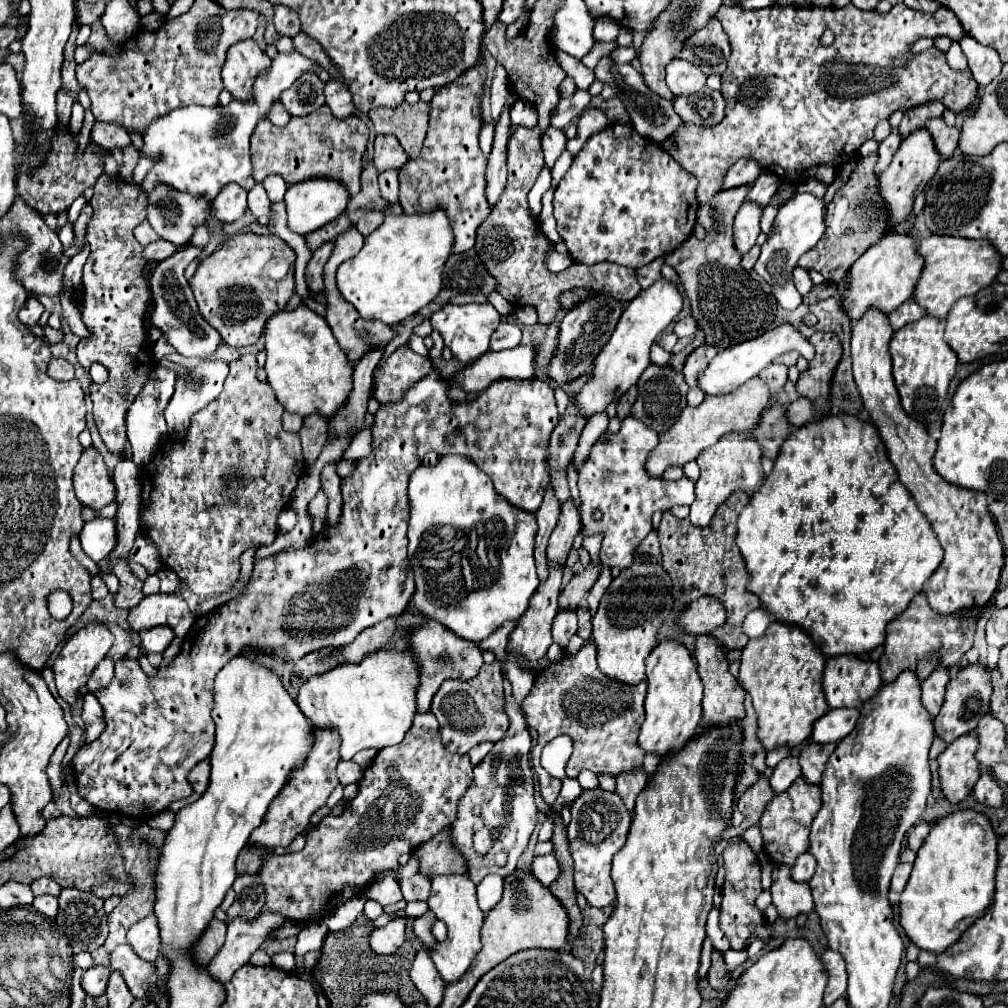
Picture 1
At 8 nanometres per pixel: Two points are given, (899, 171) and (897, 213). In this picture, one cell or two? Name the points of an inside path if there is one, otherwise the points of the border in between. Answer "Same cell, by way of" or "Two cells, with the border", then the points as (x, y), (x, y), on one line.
Same cell, by way of (903, 193)

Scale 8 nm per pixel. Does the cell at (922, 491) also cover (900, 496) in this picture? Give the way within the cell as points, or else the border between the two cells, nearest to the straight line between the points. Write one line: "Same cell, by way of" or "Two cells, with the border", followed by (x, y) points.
Two cells, with the border (884, 445), (888, 460), (894, 465), (900, 482), (910, 491), (918, 508), (930, 521), (940, 543)

